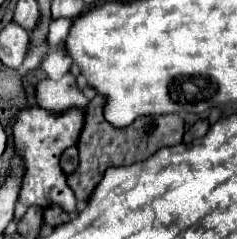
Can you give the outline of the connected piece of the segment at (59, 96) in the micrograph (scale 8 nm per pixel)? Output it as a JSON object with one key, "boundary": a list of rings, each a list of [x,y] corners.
{"boundary":[[[69,72],[61,80],[43,80],[43,82],[39,82],[37,102],[39,102],[39,106],[43,106],[51,112],[63,112],[63,110],[69,110],[71,106],[85,108],[87,98],[77,88],[77,82]]]}

